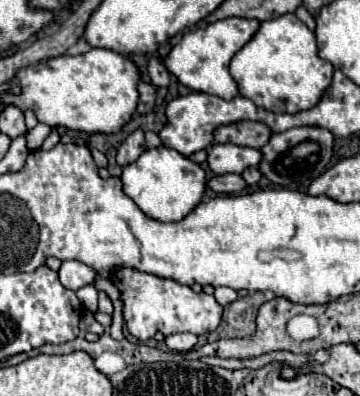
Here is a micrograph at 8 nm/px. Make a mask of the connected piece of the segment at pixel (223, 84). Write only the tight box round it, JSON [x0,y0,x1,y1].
[162,17,260,99]

